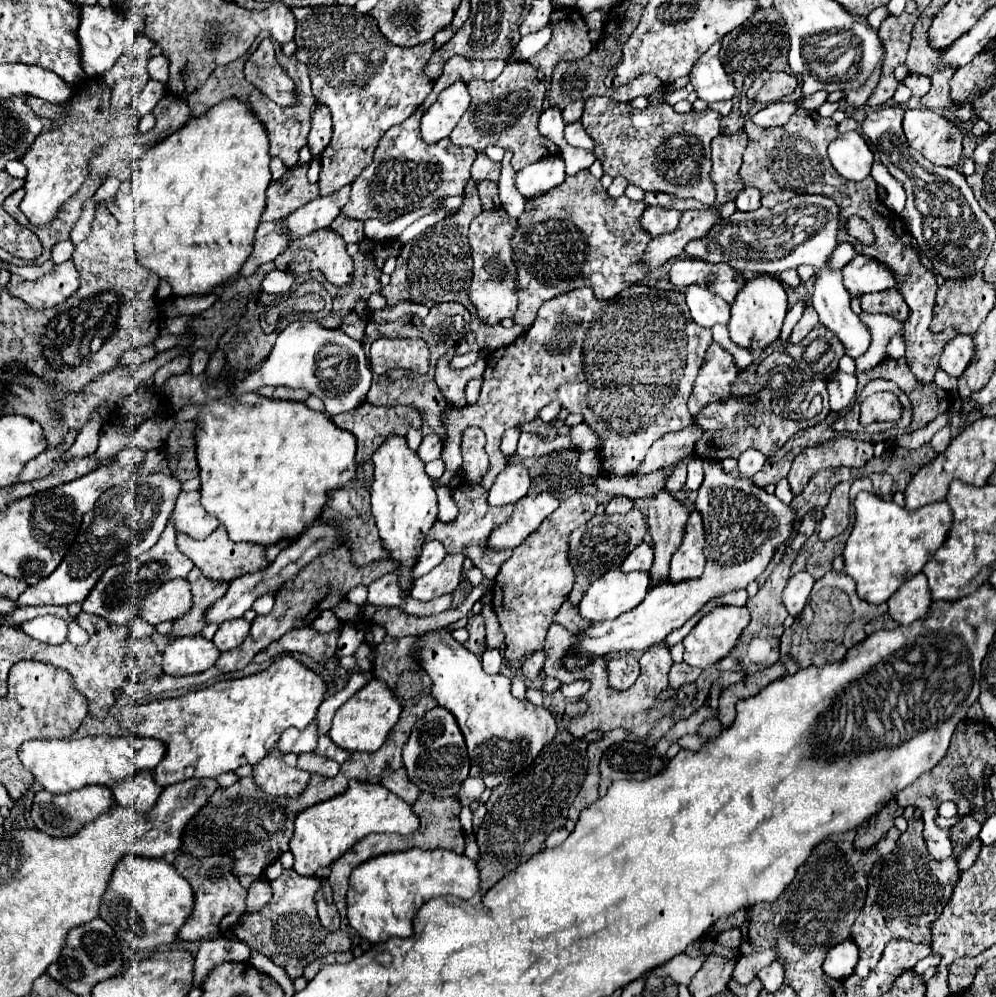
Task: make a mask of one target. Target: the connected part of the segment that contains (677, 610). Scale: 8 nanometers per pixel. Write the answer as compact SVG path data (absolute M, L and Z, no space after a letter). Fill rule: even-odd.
M704 460L704 482L698 488L696 510L704 518L706 530L706 568L700 578L678 582L678 584L658 584L650 588L646 600L638 604L638 608L624 612L614 620L596 622L592 628L580 632L578 644L566 656L566 668L586 666L588 656L606 656L610 652L626 652L626 650L644 650L654 644L664 642L664 638L684 626L704 604L710 600L746 588L754 582L772 560L778 546L788 540L794 530L796 512L780 502L774 494L766 494L762 488L754 486L750 480L742 480L734 474L726 474L718 460ZM744 514L744 528L742 528Z

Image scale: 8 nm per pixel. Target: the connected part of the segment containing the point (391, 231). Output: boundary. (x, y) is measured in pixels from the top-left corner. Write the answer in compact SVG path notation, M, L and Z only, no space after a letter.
M442 200L434 202L434 204L428 206L428 208L420 208L420 210L408 212L408 214L392 220L390 224L384 224L384 222L380 222L380 220L366 220L366 222L364 222L364 234L366 234L368 240L384 240L384 238L392 240L392 238L400 236L406 226L410 226L412 222L416 222L420 216L430 214L430 212L436 210L436 206L440 206L440 204L442 204Z

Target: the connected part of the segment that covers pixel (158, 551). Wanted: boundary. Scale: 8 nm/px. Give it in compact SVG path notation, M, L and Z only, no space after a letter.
M168 524L158 544L152 546L146 554L140 556L140 560L136 562L134 570L122 570L122 568L108 568L100 582L92 588L92 592L88 594L88 598L82 602L82 610L84 612L90 612L90 614L96 614L96 616L102 616L114 624L128 624L130 616L134 616L134 604L138 598L146 596L146 592L152 592L154 588L162 586L164 582L170 582L174 578L186 578L188 572L194 568L192 560L186 558L178 548L176 548L176 532L174 532L174 526Z

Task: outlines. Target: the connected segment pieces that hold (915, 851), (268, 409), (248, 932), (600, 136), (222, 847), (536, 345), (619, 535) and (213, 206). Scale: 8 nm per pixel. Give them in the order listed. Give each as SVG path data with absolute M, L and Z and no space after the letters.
M912 816L908 820L908 830L900 834L898 838L898 850L894 848L890 854L882 856L870 876L868 876L868 896L864 902L862 912L852 926L852 938L860 950L860 960L856 966L858 976L868 976L870 970L876 966L880 960L882 950L890 940L906 938L912 942L924 942L928 944L932 938L930 926L932 922L942 914L946 902L948 902L948 892L952 886L958 882L960 872L958 872L958 852L966 848L966 840L970 836L976 836L980 832L980 824L972 820L972 816L962 818L952 830L960 830L952 834L952 844L954 844L954 860L944 860L944 862L932 862L926 850L926 842L922 836L922 818Z
M190 370L170 376L158 388L158 392L162 398L164 414L168 414L170 418L174 418L182 410L182 406L200 406L200 412L196 416L198 426L194 430L194 440L202 482L202 506L226 526L228 536L234 542L254 542L270 546L282 538L300 536L304 526L320 516L322 506L328 500L326 492L344 486L346 480L354 478L354 436L346 430L336 428L328 414L314 412L304 402L274 400L258 396L256 392L234 396L230 392L228 380L208 378L206 374L194 376Z
M284 870L282 876L272 882L274 896L270 904L266 904L258 916L240 916L230 932L250 944L250 948L274 960L276 966L284 968L290 980L300 978L304 974L304 968L316 958L330 952L346 952L352 946L350 938L328 938L328 932L322 928L314 904L314 892L320 888L320 882L322 878L318 876L304 878L294 870Z
M594 96L586 102L582 126L594 140L594 156L610 176L624 176L644 192L664 192L712 204L716 188L710 182L710 142L720 134L722 116L710 108L678 114L670 104L636 110L630 104Z
M312 774L306 790L296 798L274 798L272 794L262 792L254 780L240 778L230 788L218 788L206 802L206 806L192 816L182 834L182 854L190 856L214 856L214 854L230 854L234 858L232 872L238 876L240 884L248 888L252 882L260 880L264 870L276 862L286 850L292 838L292 822L294 816L306 810L312 804L324 802L342 794L348 788L348 780L344 776L324 778L320 774Z
M634 284L612 300L598 300L592 288L578 288L562 296L556 296L554 300L548 300L546 304L542 304L536 322L526 332L522 332L512 344L492 350L488 354L478 402L458 410L442 410L446 428L442 460L446 464L446 470L442 474L442 480L436 480L434 486L440 488L450 484L454 472L462 466L460 434L468 426L478 426L480 430L484 430L488 440L486 452L490 456L490 470L482 480L482 486L488 490L506 466L506 458L500 450L504 430L512 426L522 426L524 422L532 422L538 416L538 412L552 400L562 402L562 406L568 412L584 414L586 424L590 424L590 428L600 436L600 456L604 474L634 474L638 464L646 456L646 450L656 442L656 438L692 424L692 414L688 412L686 402L692 394L698 368L710 344L712 332L706 328L698 328L698 324L694 324L682 292Z
M634 508L634 512L630 512L630 514L612 514L612 516L596 514L588 520L588 524L582 524L580 528L576 528L568 538L568 560L570 560L570 566L574 568L574 574L576 574L574 588L568 596L572 606L578 606L586 588L594 580L598 580L600 576L604 576L612 568L620 568L620 564L626 560L626 556L638 544L642 544L646 532L648 532L648 528L646 528L646 522L644 522L638 508Z
M222 100L204 116L190 118L178 132L164 138L138 158L132 176L134 206L134 254L136 260L166 278L178 296L210 294L218 284L238 274L250 256L260 216L266 208L266 188L270 186L268 132L254 118L252 108L238 100Z

